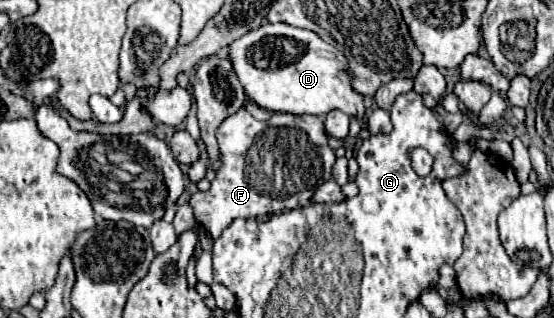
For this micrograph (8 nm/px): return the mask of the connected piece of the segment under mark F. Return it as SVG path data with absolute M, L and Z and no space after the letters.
M241 107L221 123L217 139L223 165L211 189L193 193L189 201L197 221L213 239L239 217L261 221L265 215L305 207L317 187L331 179L335 153L327 145L323 121L315 115L273 113L273 117L263 123Z

